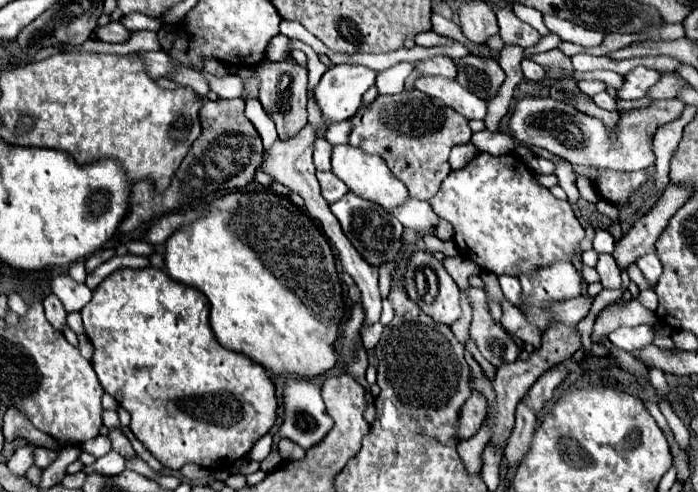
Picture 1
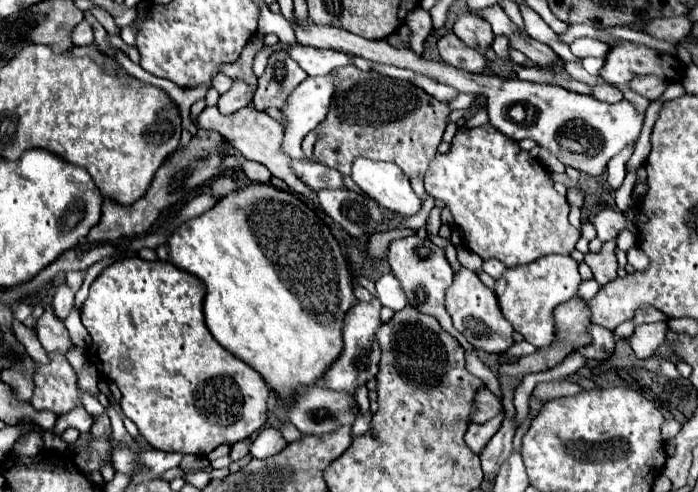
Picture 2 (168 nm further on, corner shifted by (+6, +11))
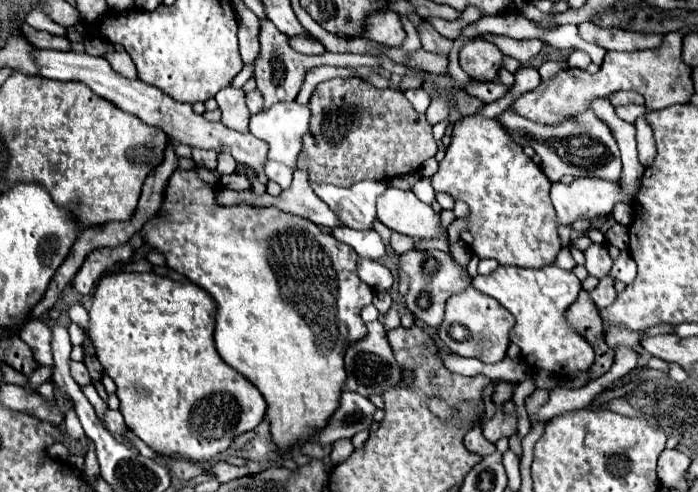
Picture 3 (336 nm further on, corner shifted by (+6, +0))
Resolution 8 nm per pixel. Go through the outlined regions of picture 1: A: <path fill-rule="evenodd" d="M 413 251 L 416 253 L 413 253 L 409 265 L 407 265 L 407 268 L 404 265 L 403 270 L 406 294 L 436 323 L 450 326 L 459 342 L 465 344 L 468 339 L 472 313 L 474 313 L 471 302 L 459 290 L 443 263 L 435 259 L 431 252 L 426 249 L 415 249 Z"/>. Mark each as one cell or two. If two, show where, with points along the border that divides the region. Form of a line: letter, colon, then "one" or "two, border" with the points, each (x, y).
A: two, border (462, 294), (459, 297), (461, 305), (460, 315), (450, 326)

